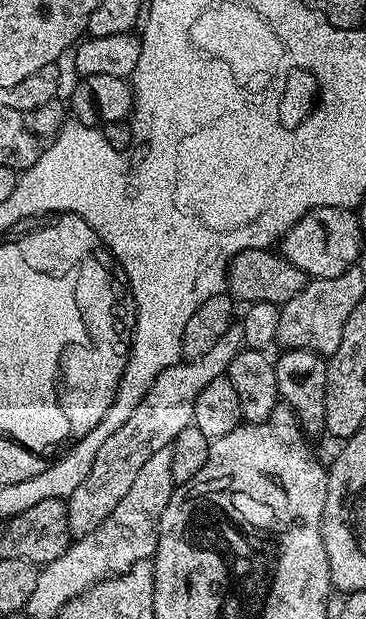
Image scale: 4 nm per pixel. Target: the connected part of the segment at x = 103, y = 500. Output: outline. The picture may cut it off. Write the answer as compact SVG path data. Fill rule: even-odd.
M234 325L222 333L222 338L206 352L206 357L181 361L158 373L154 385L150 385L146 397L142 397L138 409L134 409L126 425L122 425L122 429L118 429L118 433L112 434L102 444L102 449L98 449L86 481L82 481L82 485L78 485L78 489L68 496L68 527L73 536L94 533L94 529L98 529L98 525L114 513L118 501L122 501L123 495L130 490L138 469L142 469L143 463L152 454L158 453L158 449L171 447L174 437L178 437L182 429L192 426L194 401L198 401L198 393L202 393L214 377L225 374L230 361L234 361L234 357L238 357L245 347L243 326Z

